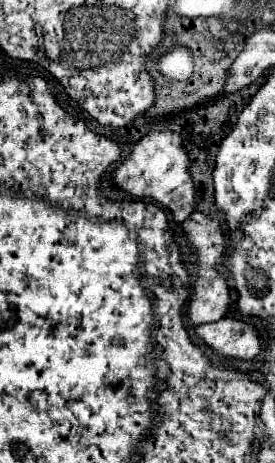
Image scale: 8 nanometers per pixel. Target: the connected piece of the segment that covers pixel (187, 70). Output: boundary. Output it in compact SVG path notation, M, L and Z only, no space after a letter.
M175 46L173 51L169 51L161 57L161 61L157 63L157 69L173 81L187 81L189 75L193 73L191 50L187 47Z

